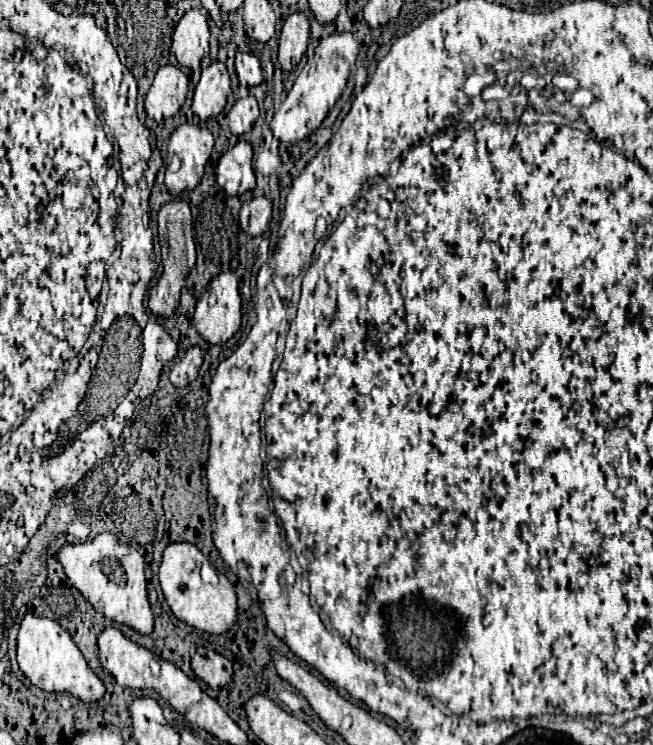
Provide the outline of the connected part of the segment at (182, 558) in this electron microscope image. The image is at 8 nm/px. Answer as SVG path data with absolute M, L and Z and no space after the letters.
M188 542L170 544L164 550L164 558L160 564L160 586L162 586L162 592L166 596L166 602L172 614L178 620L208 634L224 634L236 624L236 616L238 616L236 592L226 576L222 576L216 586L204 584L200 578L202 562L206 562L206 558L194 544L188 544Z

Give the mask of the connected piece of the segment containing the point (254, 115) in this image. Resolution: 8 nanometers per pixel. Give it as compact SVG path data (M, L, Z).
M254 96L240 98L228 112L228 126L234 136L242 136L250 132L256 120L258 120L258 102Z

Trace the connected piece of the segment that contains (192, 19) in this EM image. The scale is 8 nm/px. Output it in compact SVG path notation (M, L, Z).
M188 10L172 34L172 52L180 66L188 70L200 68L200 60L208 52L208 18L202 10Z

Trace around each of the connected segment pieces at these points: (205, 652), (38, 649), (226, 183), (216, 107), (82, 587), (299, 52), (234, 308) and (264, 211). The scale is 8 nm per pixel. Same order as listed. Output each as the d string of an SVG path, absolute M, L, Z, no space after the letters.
M208 648L196 650L196 654L192 656L192 670L202 682L206 682L214 690L220 690L230 684L234 676L232 662Z
M32 614L24 616L18 632L18 664L22 674L34 686L46 692L68 692L86 704L100 700L106 692L106 686L90 670L70 634L64 632L64 628L60 628L60 624L50 618L36 618Z
M240 140L216 164L216 182L230 196L242 196L256 186L252 168L252 146Z
M212 62L208 68L202 70L200 82L194 92L192 112L202 122L218 116L226 106L228 92L230 92L230 78L226 66L222 62Z
M102 532L84 544L66 544L60 550L58 560L62 562L70 582L82 592L96 612L118 624L126 624L140 634L152 634L154 614L146 594L144 558L136 548L120 544L112 534Z
M302 12L292 14L284 22L278 38L278 64L282 70L292 72L296 68L296 64L300 62L308 48L308 38L310 38L308 18Z
M232 272L218 274L200 296L194 326L208 344L224 344L240 328L238 278Z
M258 196L242 204L240 228L244 230L246 236L256 238L268 228L270 218L272 218L272 202L266 196Z

